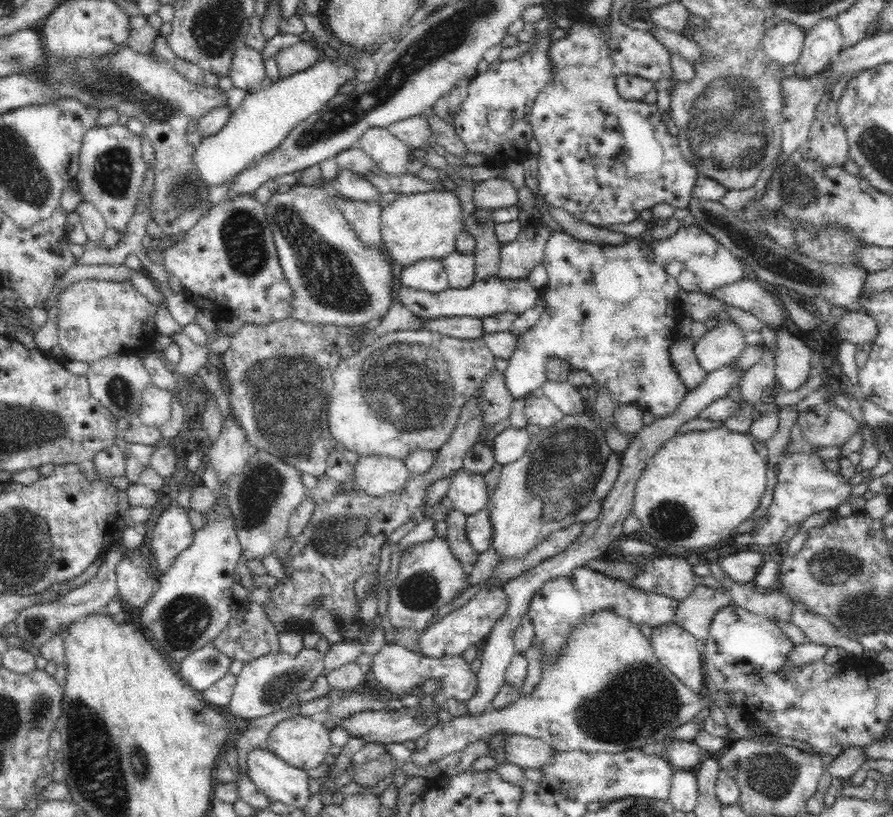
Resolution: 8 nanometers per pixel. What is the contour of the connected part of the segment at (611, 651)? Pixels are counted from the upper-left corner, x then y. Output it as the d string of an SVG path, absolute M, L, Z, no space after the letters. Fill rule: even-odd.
M602 611L576 625L557 659L543 666L541 680L531 694L518 698L514 704L500 710L490 706L478 716L441 717L440 721L426 732L428 741L424 748L411 752L410 761L418 767L429 767L473 742L480 739L489 742L494 735L500 733L539 738L556 751L619 753L669 739L676 728L690 722L706 707L710 707L706 697L688 689L674 673L658 661L650 641L642 635L638 625L634 625L626 617L619 617L614 611Z

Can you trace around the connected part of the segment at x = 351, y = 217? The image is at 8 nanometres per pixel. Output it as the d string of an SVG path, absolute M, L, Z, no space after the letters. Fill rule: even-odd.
M341 194L335 196L336 206L343 212L354 232L368 246L383 246L380 229L381 206L373 200L352 200Z

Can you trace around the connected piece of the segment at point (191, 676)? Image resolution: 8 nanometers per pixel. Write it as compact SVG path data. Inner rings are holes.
M210 642L182 658L177 673L186 685L200 693L224 678L232 662Z

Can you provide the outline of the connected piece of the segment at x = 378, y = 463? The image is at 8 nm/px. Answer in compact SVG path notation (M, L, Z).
M359 456L354 482L370 497L400 493L410 480L405 462L384 456Z

